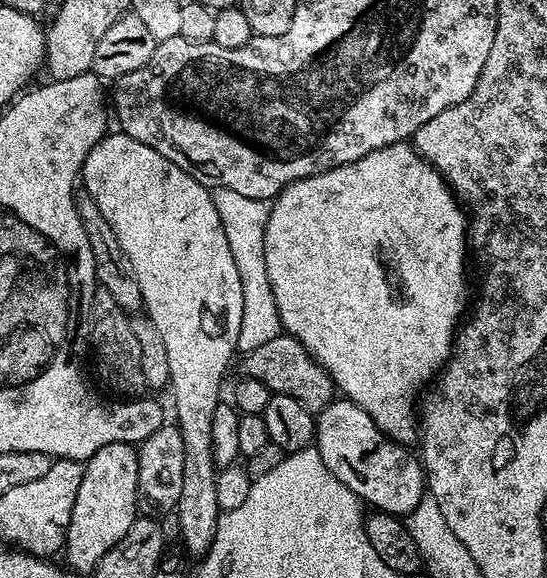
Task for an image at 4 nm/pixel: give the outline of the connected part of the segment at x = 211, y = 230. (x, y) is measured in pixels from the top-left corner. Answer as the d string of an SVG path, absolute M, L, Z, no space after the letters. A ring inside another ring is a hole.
M110 132L98 141L96 148L92 148L92 152L88 152L88 156L84 160L80 182L81 185L86 185L83 186L85 193L90 195L96 208L100 208L100 212L104 212L104 220L108 220L108 224L112 224L112 232L116 232L116 240L120 240L120 248L126 257L127 267L136 276L136 284L140 284L145 317L150 318L152 324L156 324L156 329L160 332L160 340L164 340L165 351L168 352L168 372L170 373L168 386L170 390L174 389L174 410L178 413L176 425L184 440L184 481L180 487L180 500L176 511L180 520L178 538L180 542L186 545L187 551L185 550L185 553L187 555L190 553L201 556L208 552L208 548L216 536L216 524L220 513L216 502L216 480L219 471L214 465L214 457L210 451L212 446L212 410L218 407L220 401L218 393L222 390L222 377L225 376L230 361L233 358L235 361L236 358L240 334L240 316L242 315L242 289L240 288L239 273L236 272L236 264L232 260L232 252L228 252L228 238L224 236L219 213L216 212L213 193L207 187L201 186L195 178L188 176L188 172L176 168L176 164L172 164L172 160L164 160L164 156L160 156L160 152L148 148L148 144L140 144L140 140L132 140L132 136L127 134Z

